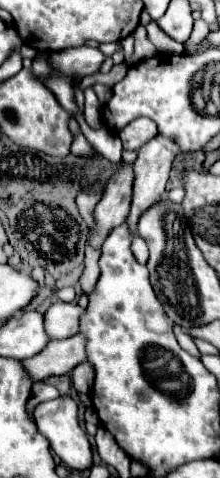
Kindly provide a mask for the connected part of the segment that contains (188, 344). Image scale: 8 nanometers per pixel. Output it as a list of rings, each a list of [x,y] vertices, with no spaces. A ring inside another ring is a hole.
[[[177,331],[177,341],[179,341],[179,345],[189,353],[189,355],[193,355],[193,357],[201,357],[201,353],[199,353],[199,349],[197,349],[197,345],[195,345],[195,341],[187,335],[187,333],[183,333],[183,331]]]

